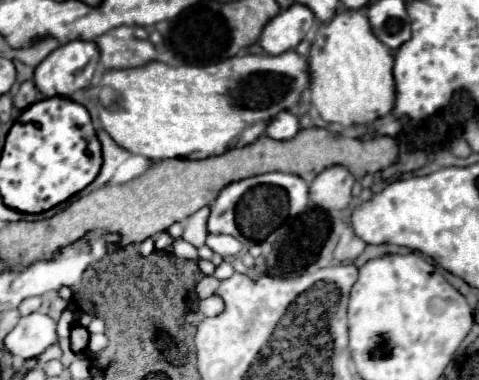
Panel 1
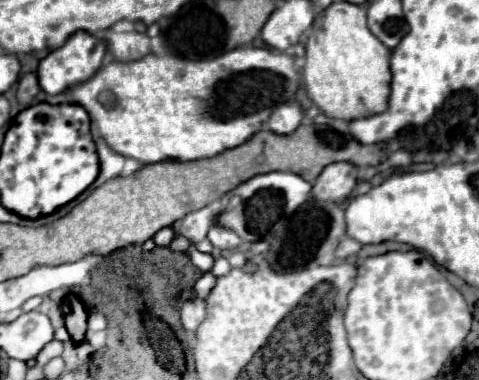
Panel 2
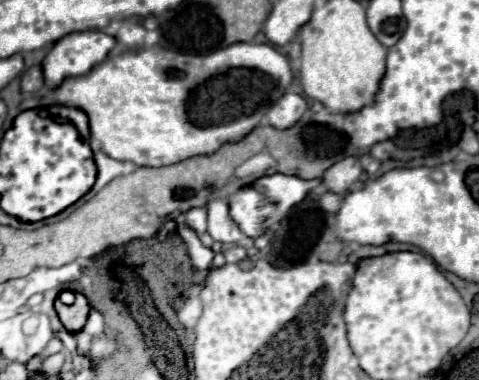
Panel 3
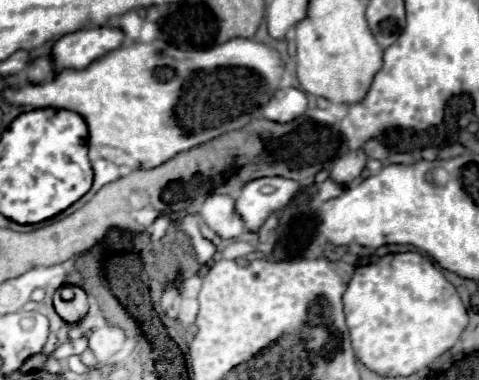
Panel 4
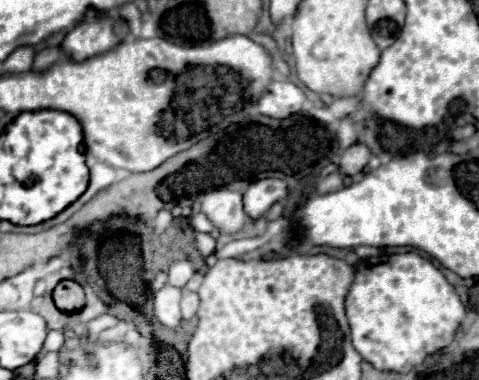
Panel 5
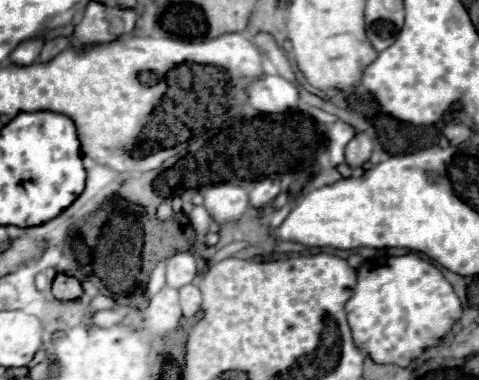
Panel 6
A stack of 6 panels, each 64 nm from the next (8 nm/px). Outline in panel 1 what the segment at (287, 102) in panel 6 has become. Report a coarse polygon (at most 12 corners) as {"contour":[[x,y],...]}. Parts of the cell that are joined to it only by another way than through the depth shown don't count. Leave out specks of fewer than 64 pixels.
{"contour":[[280,112],[266,128],[274,140],[290,140],[298,134],[298,118]]}

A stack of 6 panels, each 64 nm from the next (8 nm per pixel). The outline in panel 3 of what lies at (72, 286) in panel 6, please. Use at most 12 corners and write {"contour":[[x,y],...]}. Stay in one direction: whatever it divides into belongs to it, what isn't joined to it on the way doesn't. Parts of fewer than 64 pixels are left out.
{"contour":[[82,294],[66,306],[56,300],[64,328],[70,334],[84,328],[90,306]]}

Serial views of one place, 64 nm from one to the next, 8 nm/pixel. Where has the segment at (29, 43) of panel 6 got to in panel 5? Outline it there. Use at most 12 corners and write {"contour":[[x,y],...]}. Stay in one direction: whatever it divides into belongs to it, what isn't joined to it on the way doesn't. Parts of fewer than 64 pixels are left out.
{"contour":[[16,48],[4,60],[4,72],[28,72],[34,48]]}

